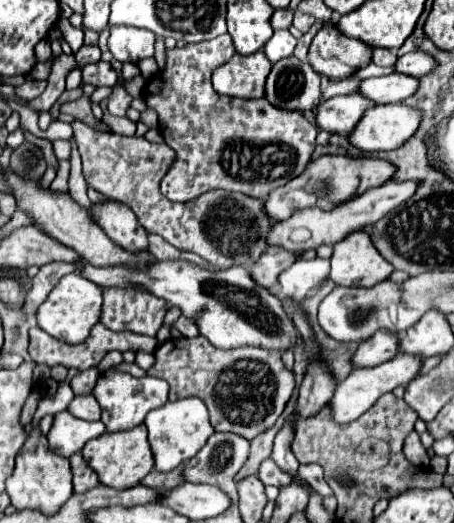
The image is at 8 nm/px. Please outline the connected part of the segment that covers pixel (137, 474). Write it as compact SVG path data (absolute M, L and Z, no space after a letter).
M137 425L131 431L117 431L117 433L103 433L97 439L91 439L83 447L83 459L89 467L93 467L99 473L99 481L115 487L115 489L127 489L141 483L141 479L153 469L153 455L147 441L147 429L145 425Z

